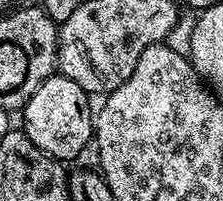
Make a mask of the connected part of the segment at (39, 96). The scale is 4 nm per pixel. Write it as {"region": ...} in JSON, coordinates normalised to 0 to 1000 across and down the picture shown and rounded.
{"region":[[[274,373],[224,378],[108,517],[99,657],[126,677],[135,711],[152,711],[152,731],[274,811],[305,811],[318,781],[350,776],[390,721],[399,736],[422,682],[422,522],[413,542],[395,502],[413,507],[399,463],[332,398]]]}

